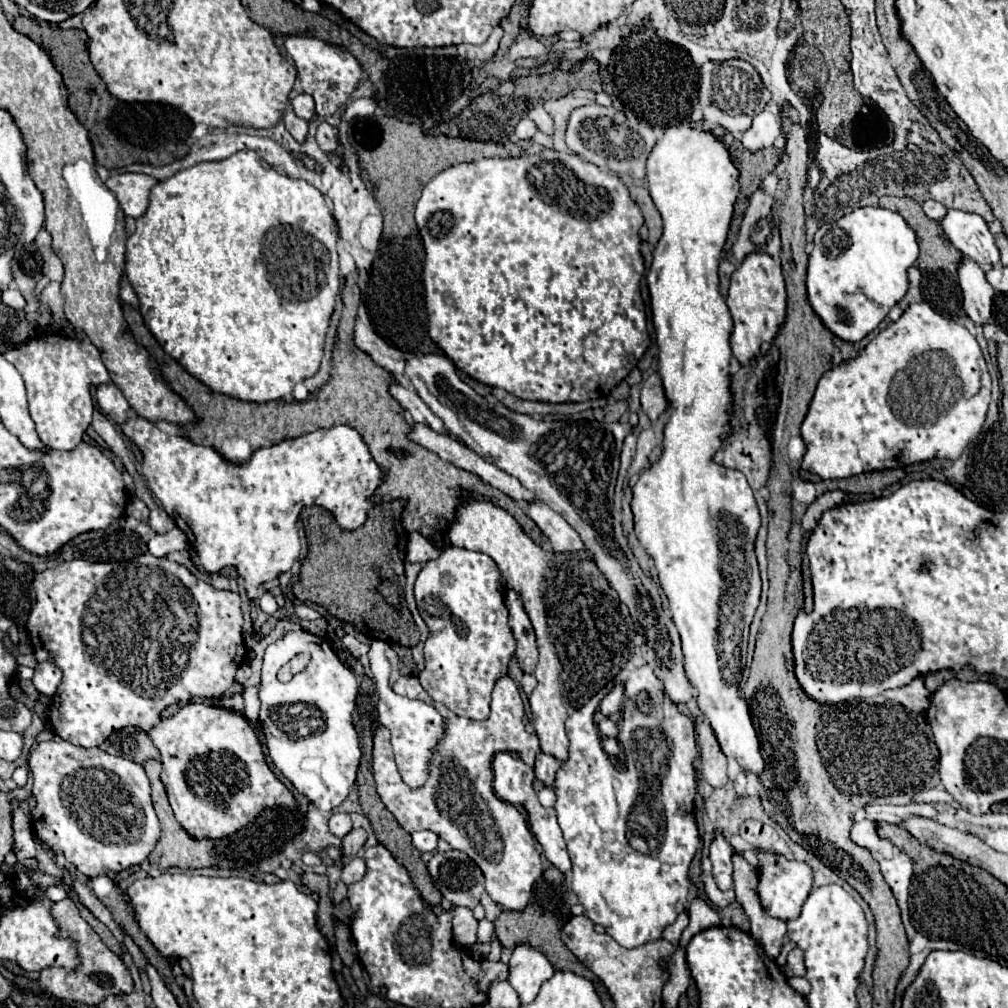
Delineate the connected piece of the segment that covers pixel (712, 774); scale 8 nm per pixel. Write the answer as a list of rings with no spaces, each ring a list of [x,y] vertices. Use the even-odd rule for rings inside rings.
[[[707,722],[695,724],[695,734],[697,734],[697,744],[701,750],[701,764],[703,764],[703,778],[713,786],[725,786],[727,784],[727,758],[721,752],[717,738]]]

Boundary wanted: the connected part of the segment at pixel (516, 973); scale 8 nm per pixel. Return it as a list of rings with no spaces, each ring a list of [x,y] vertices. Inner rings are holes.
[[[517,946],[509,960],[509,984],[519,994],[521,1006],[531,1004],[543,982],[555,974],[551,962],[531,946]]]

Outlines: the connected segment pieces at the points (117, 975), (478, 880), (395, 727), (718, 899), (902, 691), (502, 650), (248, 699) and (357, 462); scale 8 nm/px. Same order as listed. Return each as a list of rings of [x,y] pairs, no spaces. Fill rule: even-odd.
[[[65,898],[63,902],[57,902],[53,906],[53,916],[61,924],[61,934],[71,936],[79,944],[79,954],[81,954],[81,966],[75,972],[65,972],[59,968],[45,968],[39,974],[39,986],[43,992],[55,996],[57,1000],[63,1002],[81,1002],[89,1006],[101,1004],[107,996],[121,996],[121,994],[131,994],[133,992],[133,980],[125,964],[117,954],[113,954],[97,936],[97,932],[81,918],[75,902],[71,898]]]
[[[437,852],[427,862],[427,870],[435,888],[451,906],[475,908],[479,904],[481,894],[485,892],[485,880],[479,866],[465,852]]]
[[[373,640],[371,642],[371,650],[369,650],[369,660],[371,660],[371,672],[377,680],[377,694],[379,694],[379,702],[377,702],[377,710],[379,710],[379,724],[385,726],[391,732],[391,744],[393,744],[393,752],[395,752],[395,762],[399,768],[399,774],[403,778],[403,782],[417,790],[421,786],[427,784],[429,778],[429,764],[431,758],[439,746],[439,742],[445,738],[445,718],[429,704],[421,702],[421,700],[409,700],[403,696],[397,696],[391,686],[387,684],[389,680],[389,662],[385,658],[385,650],[389,648],[387,642],[383,640]]]
[[[703,858],[701,862],[701,868],[703,868],[703,882],[705,882],[705,892],[707,892],[707,898],[717,906],[717,908],[725,908],[735,901],[735,893],[733,889],[723,892],[717,888],[713,876],[711,876],[711,860],[709,858]]]
[[[915,678],[911,684],[903,686],[903,688],[895,688],[895,690],[887,690],[885,696],[889,700],[899,702],[901,706],[905,706],[907,710],[913,710],[917,714],[923,714],[929,710],[931,704],[931,692],[923,686],[923,678]]]
[[[465,548],[443,550],[437,560],[423,566],[415,582],[417,608],[431,632],[425,642],[425,668],[419,674],[421,686],[435,702],[471,720],[489,718],[493,686],[499,678],[507,676],[507,666],[515,654],[515,638],[509,626],[509,610],[503,602],[503,592],[505,588],[501,586],[497,564],[489,556]]]
[[[251,686],[243,690],[243,704],[245,717],[250,721],[257,722],[261,706],[257,686]]]
[[[133,414],[121,426],[121,430],[131,442],[139,446],[143,454],[141,472],[151,492],[161,500],[165,512],[177,520],[179,528],[183,528],[187,534],[191,530],[191,542],[199,554],[201,566],[213,574],[225,568],[225,564],[233,564],[245,580],[249,600],[257,600],[257,588],[265,580],[273,580],[287,572],[297,560],[301,549],[297,518],[303,506],[327,508],[343,530],[353,532],[363,526],[367,510],[371,508],[371,496],[383,478],[383,468],[373,460],[365,440],[355,428],[349,426],[333,426],[329,430],[317,430],[301,438],[283,440],[281,444],[269,448],[259,448],[243,466],[227,462],[213,448],[193,444],[189,438],[169,436],[153,422],[147,422],[137,414]]]

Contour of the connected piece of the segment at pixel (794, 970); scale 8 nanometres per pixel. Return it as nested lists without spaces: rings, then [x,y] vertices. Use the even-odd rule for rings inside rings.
[[[794,948],[787,957],[787,964],[781,966],[783,974],[787,978],[791,976],[803,976],[805,974],[805,964],[803,964],[803,952],[799,948]]]

